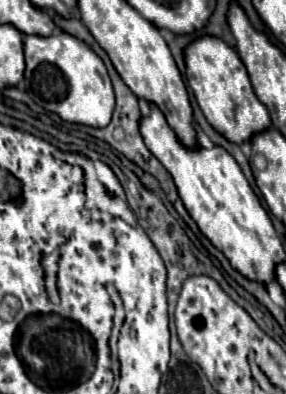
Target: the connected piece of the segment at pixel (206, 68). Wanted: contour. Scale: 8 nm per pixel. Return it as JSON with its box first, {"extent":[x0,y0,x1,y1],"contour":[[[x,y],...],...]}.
{"extent":[184,34,270,144],"contour":[[[210,34],[196,38],[192,44],[184,48],[184,64],[186,64],[188,84],[206,120],[230,142],[242,144],[250,140],[254,132],[262,132],[262,128],[270,128],[270,114],[254,94],[246,66],[242,64],[236,50],[232,50],[222,38]]]}

